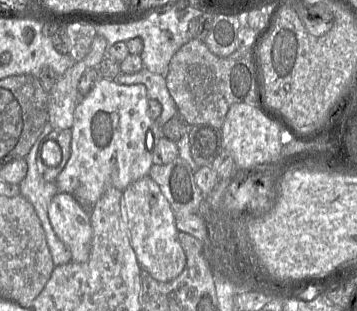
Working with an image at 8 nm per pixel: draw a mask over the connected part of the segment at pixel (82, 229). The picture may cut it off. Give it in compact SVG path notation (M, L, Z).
M56 194L48 208L55 233L69 248L72 261L84 263L89 260L93 228L91 213L71 194Z

